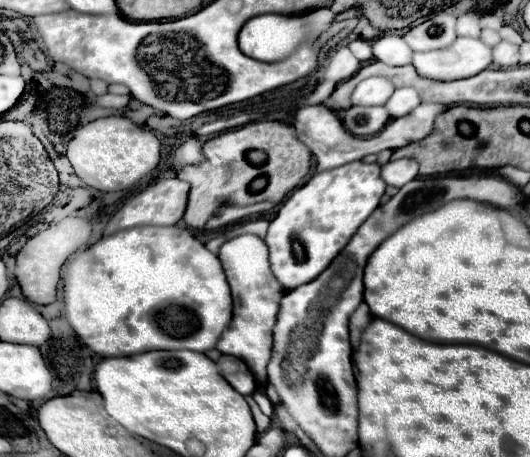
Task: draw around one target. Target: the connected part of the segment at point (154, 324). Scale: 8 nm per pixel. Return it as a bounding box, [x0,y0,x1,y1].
[63,224,231,358]

